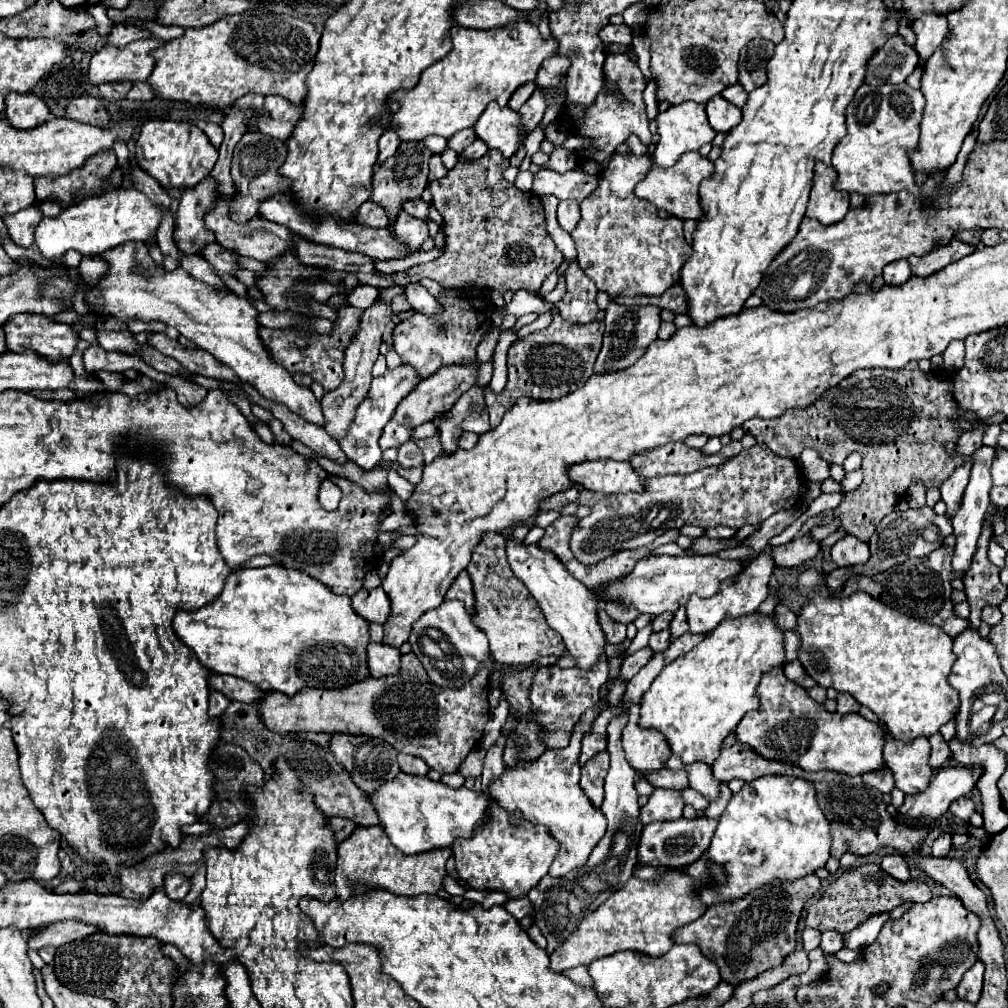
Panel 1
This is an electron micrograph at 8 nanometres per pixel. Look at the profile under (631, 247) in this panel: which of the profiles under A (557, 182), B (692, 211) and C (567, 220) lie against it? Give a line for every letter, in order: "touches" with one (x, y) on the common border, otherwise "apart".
A: touches (592, 189)
B: touches (643, 198)
C: touches (579, 218)

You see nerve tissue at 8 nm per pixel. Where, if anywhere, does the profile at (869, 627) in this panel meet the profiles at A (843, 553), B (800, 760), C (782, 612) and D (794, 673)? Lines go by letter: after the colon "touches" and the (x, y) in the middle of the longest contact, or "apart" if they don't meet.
A: apart
B: touches (884, 726)
C: touches (797, 622)
D: touches (807, 671)

